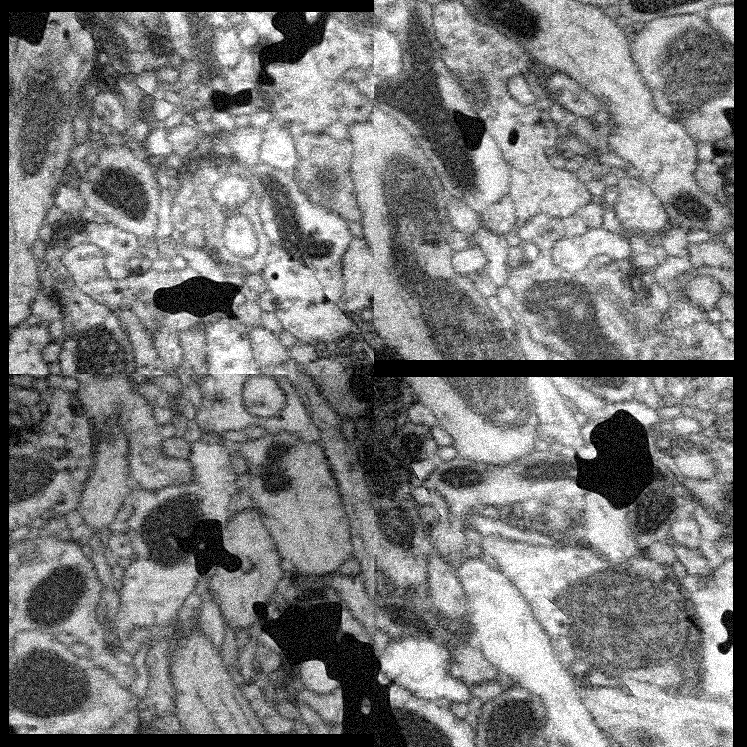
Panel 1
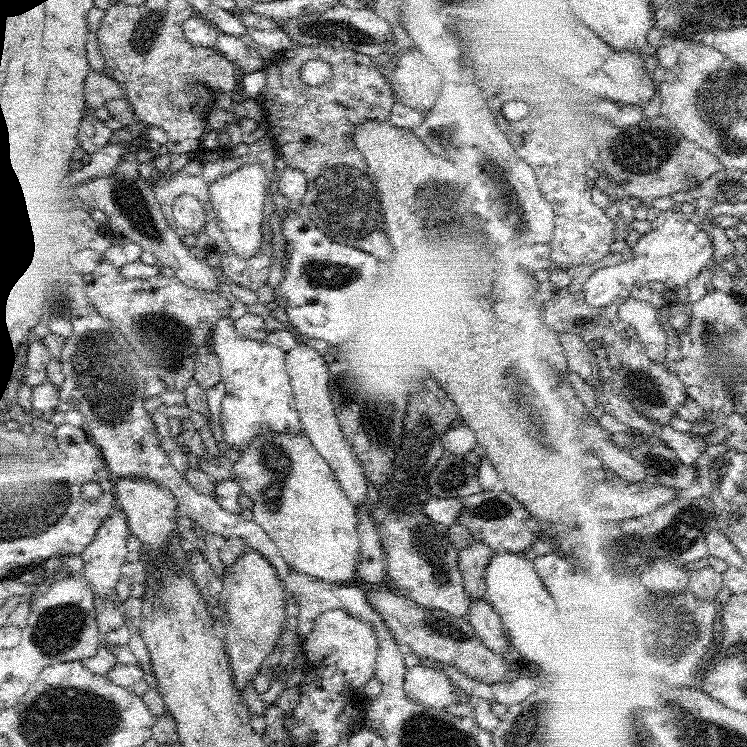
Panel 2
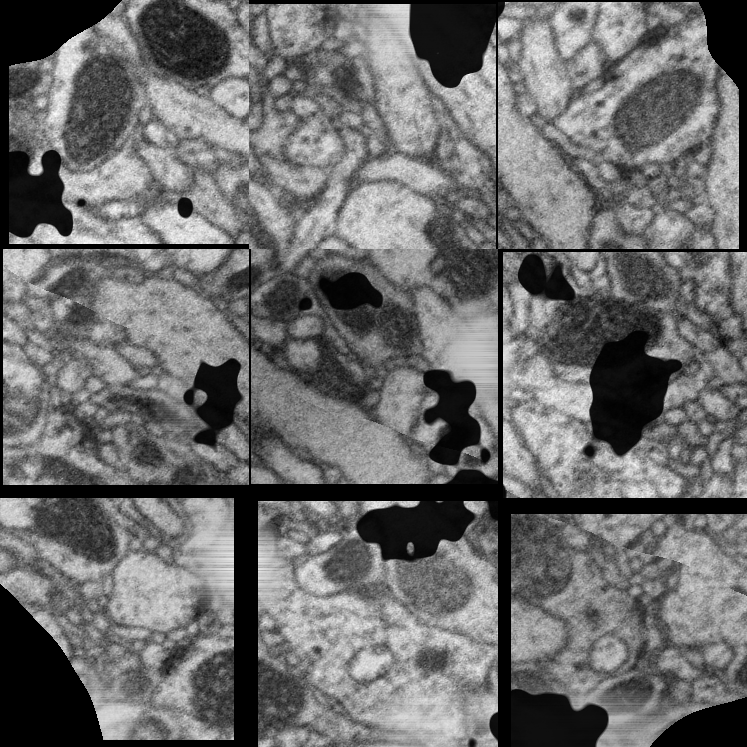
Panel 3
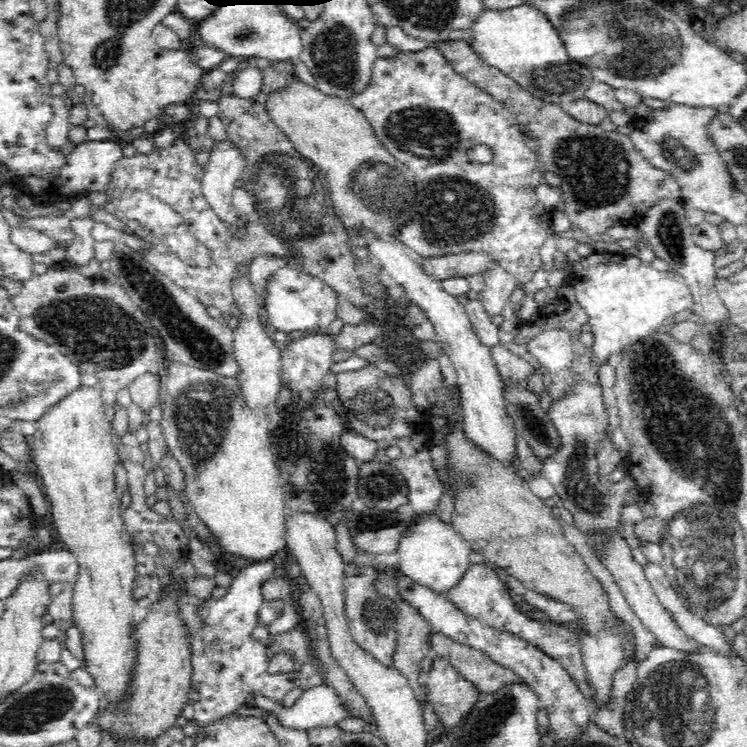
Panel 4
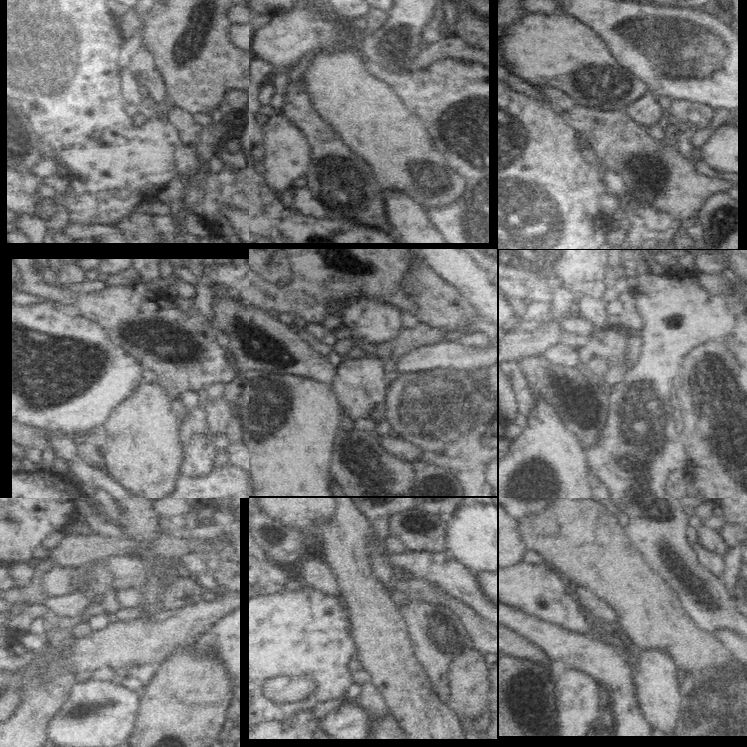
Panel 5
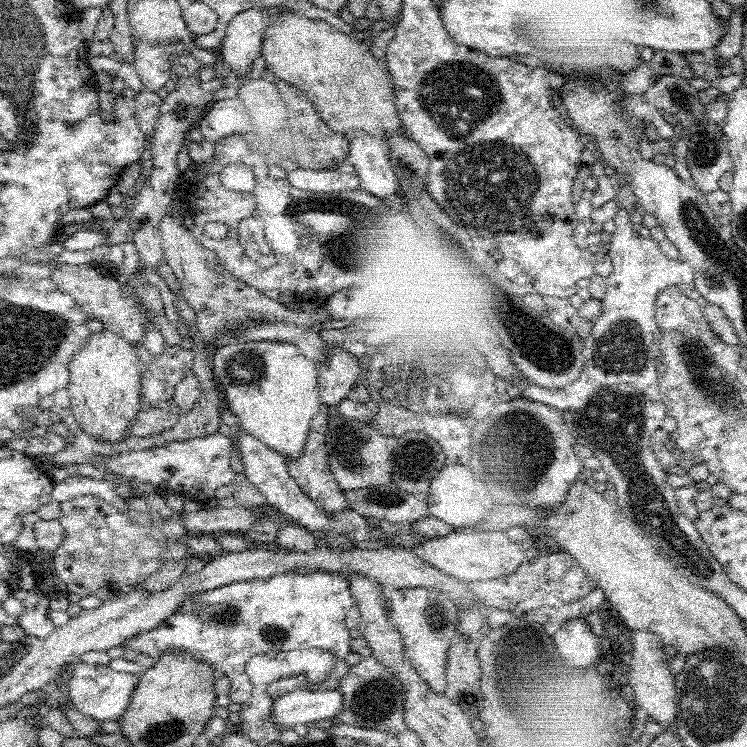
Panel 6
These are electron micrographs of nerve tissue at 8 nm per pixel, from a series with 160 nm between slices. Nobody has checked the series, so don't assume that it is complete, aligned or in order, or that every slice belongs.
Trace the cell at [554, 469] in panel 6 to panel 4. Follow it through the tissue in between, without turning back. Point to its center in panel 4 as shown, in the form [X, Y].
[480, 388]

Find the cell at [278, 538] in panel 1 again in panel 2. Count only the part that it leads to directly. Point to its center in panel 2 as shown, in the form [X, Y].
[312, 522]

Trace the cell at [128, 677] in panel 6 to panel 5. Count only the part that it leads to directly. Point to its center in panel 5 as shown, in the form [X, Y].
[100, 715]

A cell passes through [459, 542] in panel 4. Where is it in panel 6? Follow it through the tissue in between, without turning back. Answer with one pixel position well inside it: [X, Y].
[458, 497]

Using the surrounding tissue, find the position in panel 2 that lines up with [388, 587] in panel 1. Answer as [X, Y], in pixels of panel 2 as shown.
[418, 596]

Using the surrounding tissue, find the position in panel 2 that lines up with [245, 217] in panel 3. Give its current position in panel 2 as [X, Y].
[452, 578]

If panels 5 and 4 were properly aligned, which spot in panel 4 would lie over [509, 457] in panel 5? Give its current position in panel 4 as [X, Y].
[448, 448]

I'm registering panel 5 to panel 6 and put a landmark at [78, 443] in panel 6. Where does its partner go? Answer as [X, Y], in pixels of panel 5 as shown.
[108, 474]

